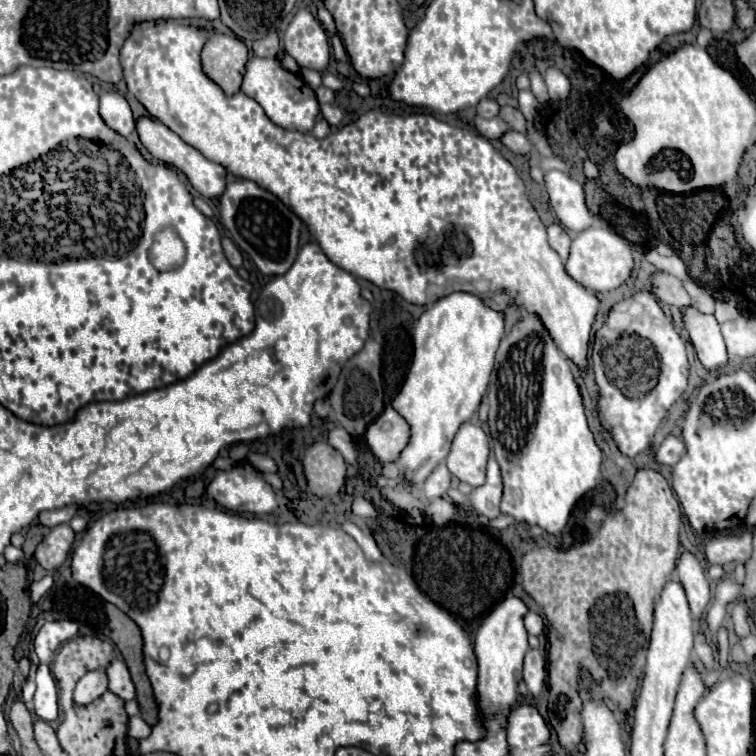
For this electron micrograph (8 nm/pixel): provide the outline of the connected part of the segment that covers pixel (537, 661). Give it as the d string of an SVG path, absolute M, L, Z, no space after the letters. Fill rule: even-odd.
M528 649L524 657L524 681L528 691L536 697L546 683L546 653L540 649Z

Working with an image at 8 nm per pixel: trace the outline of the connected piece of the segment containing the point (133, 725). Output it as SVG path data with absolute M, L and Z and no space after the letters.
M130 717L130 723L128 723L128 735L134 737L134 739L146 739L148 735L152 733L152 727L140 717Z

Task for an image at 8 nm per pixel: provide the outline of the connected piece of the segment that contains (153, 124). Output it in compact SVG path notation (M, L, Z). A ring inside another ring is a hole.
M142 117L138 119L136 123L136 129L138 129L138 135L140 135L140 141L144 143L144 147L160 161L168 163L168 165L174 165L178 167L190 181L190 185L200 193L204 195L206 199L220 199L220 195L224 193L224 187L226 187L226 167L206 159L200 151L196 151L194 147L190 147L188 143L184 143L174 131L170 131L166 125L162 125L160 121L156 119L150 119L150 117Z

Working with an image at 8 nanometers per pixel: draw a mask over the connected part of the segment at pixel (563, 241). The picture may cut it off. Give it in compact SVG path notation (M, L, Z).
M554 223L554 225L548 227L548 243L550 243L550 247L552 247L562 259L568 259L568 251L570 251L572 239L570 239L570 235L568 235L558 223Z

